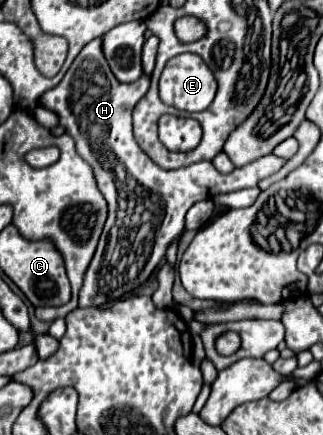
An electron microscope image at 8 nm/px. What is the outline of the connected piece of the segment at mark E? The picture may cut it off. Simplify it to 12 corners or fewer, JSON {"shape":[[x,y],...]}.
{"shape":[[199,55],[167,61],[163,103],[181,111],[211,105],[217,83]]}

